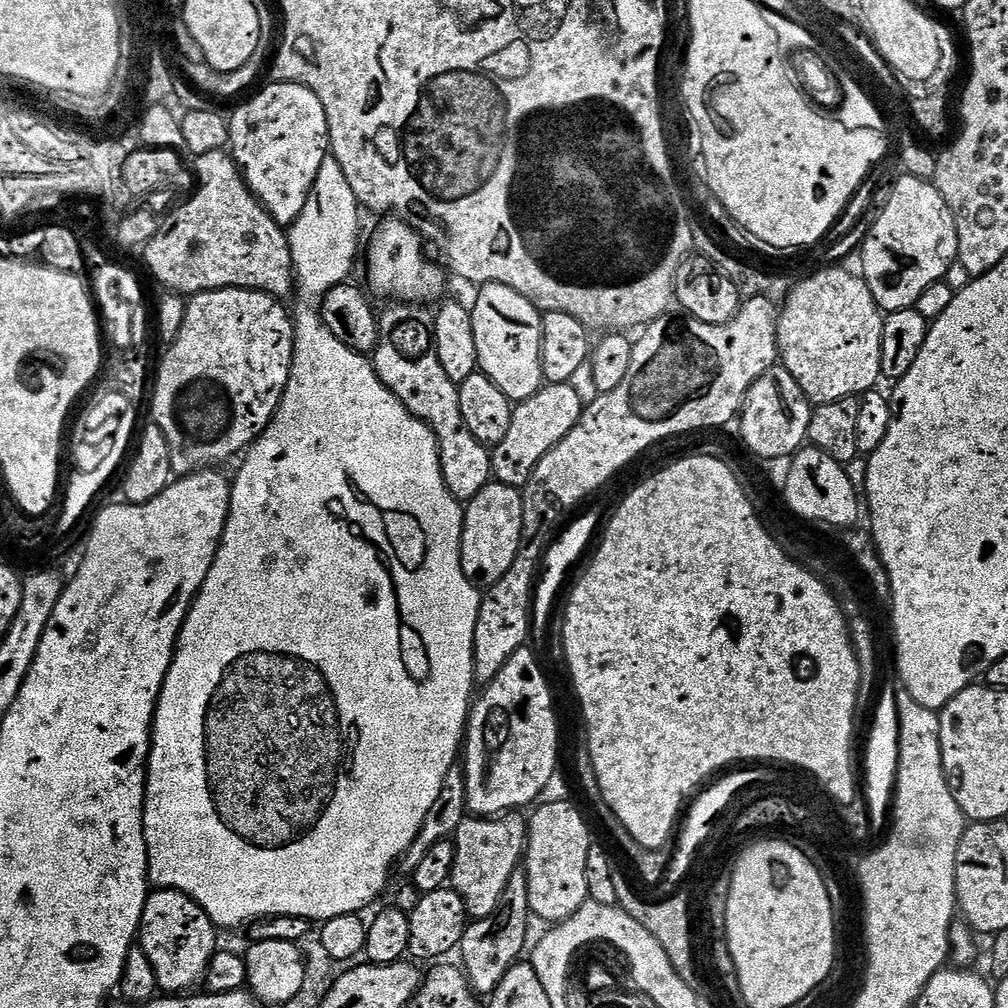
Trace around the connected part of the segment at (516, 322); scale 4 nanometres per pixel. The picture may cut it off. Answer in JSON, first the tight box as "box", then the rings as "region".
{"box":[470,284,545,402],"region":[[[486,284],[479,289],[476,301],[470,304],[472,321],[474,322],[474,346],[478,346],[479,371],[484,372],[506,394],[506,398],[519,402],[533,396],[545,383],[542,370],[540,347],[542,346],[542,326],[540,325],[541,311],[531,304],[526,297],[518,294],[518,290],[510,290],[510,286],[501,284]]]}

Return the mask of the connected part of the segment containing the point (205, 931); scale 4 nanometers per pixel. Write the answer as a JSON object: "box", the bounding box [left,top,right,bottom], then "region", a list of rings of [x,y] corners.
{"box":[138,888,218,994],"region":[[[156,888],[149,891],[142,910],[138,947],[150,958],[154,974],[164,994],[184,994],[208,975],[212,956],[218,951],[218,929],[198,902],[173,888]]]}

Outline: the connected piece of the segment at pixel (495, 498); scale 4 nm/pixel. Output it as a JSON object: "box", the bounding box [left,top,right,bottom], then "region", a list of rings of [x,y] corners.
{"box":[460,482,526,590],"region":[[[489,482],[474,498],[467,501],[464,508],[464,525],[462,526],[462,542],[460,543],[460,557],[462,570],[474,587],[481,590],[491,590],[502,578],[506,578],[506,570],[514,566],[519,558],[526,535],[526,521],[523,514],[523,498],[519,488],[511,488],[505,484]]]}

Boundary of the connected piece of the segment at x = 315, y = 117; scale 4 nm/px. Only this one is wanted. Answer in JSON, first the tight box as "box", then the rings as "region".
{"box":[228,82,330,226],"region":[[[272,82],[269,83],[269,85],[269,88],[262,89],[261,92],[257,94],[257,96],[249,95],[247,97],[247,99],[249,98],[249,100],[246,101],[245,104],[237,110],[236,113],[231,113],[230,119],[228,121],[228,125],[230,126],[230,155],[232,159],[236,161],[236,165],[240,167],[240,175],[244,177],[245,182],[247,182],[248,184],[249,190],[252,191],[252,193],[255,194],[258,199],[260,199],[261,206],[263,206],[263,208],[265,208],[269,212],[269,214],[271,214],[273,218],[275,218],[275,220],[279,222],[281,226],[290,226],[293,222],[296,221],[296,219],[298,218],[298,214],[302,214],[302,206],[306,206],[306,198],[310,198],[312,187],[314,186],[314,182],[318,178],[318,170],[322,170],[322,162],[330,154],[330,145],[328,142],[328,123],[326,122],[326,110],[322,110],[322,102],[318,102],[318,98],[306,86],[302,86],[301,84],[282,84],[279,82]]]}

